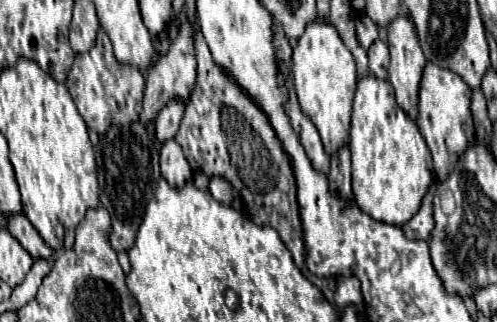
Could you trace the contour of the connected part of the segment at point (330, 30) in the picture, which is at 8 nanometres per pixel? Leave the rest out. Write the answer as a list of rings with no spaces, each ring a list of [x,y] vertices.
[[[310,24],[300,36],[292,58],[294,86],[302,112],[314,122],[324,150],[332,156],[350,138],[350,112],[356,92],[356,60],[332,24]]]

